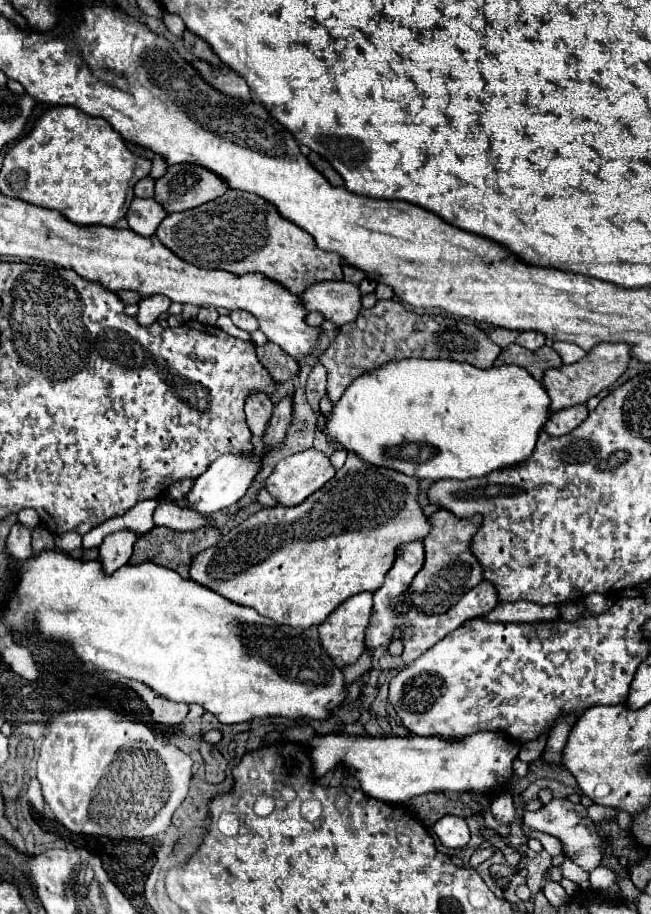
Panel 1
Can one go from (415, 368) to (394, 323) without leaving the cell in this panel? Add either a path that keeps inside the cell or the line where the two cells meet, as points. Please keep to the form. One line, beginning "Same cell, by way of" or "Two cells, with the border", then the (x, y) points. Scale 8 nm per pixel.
Two cells, with the border (359, 377), (376, 371), (385, 363), (403, 361), (403, 359), (450, 359), (470, 364)

